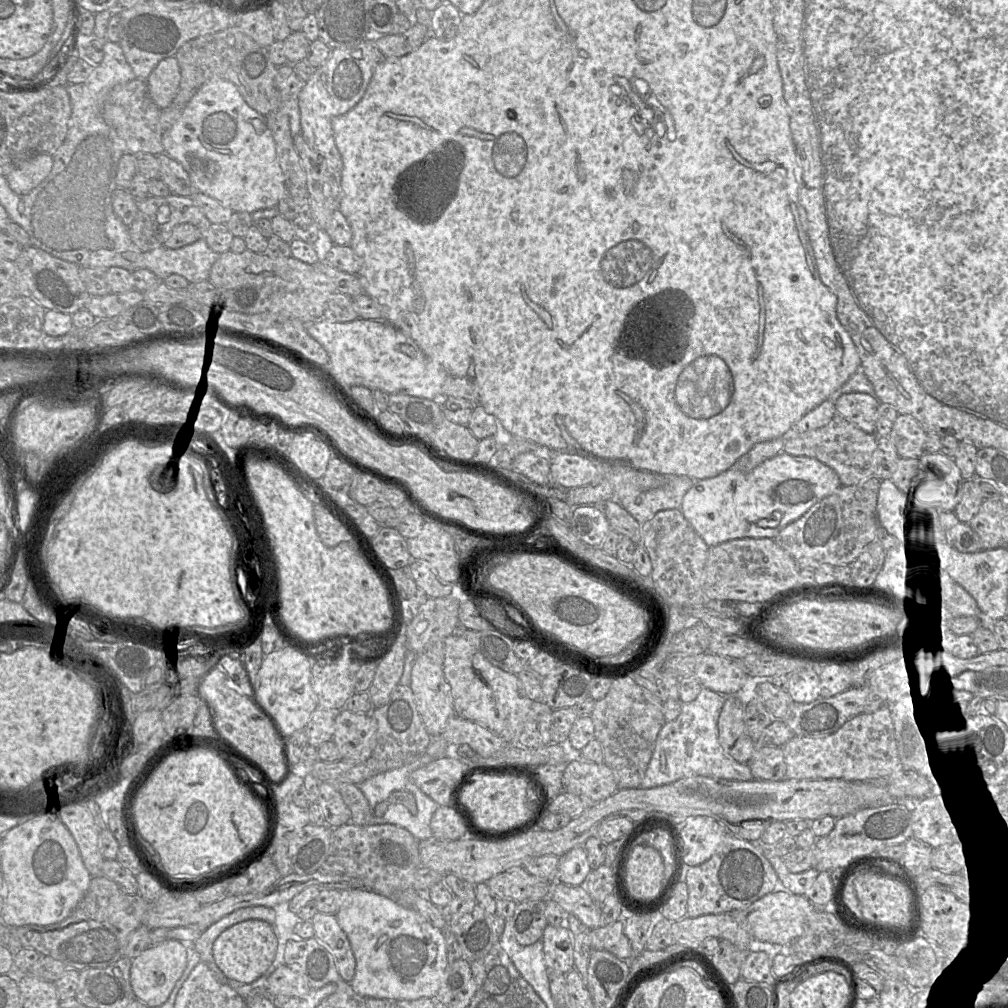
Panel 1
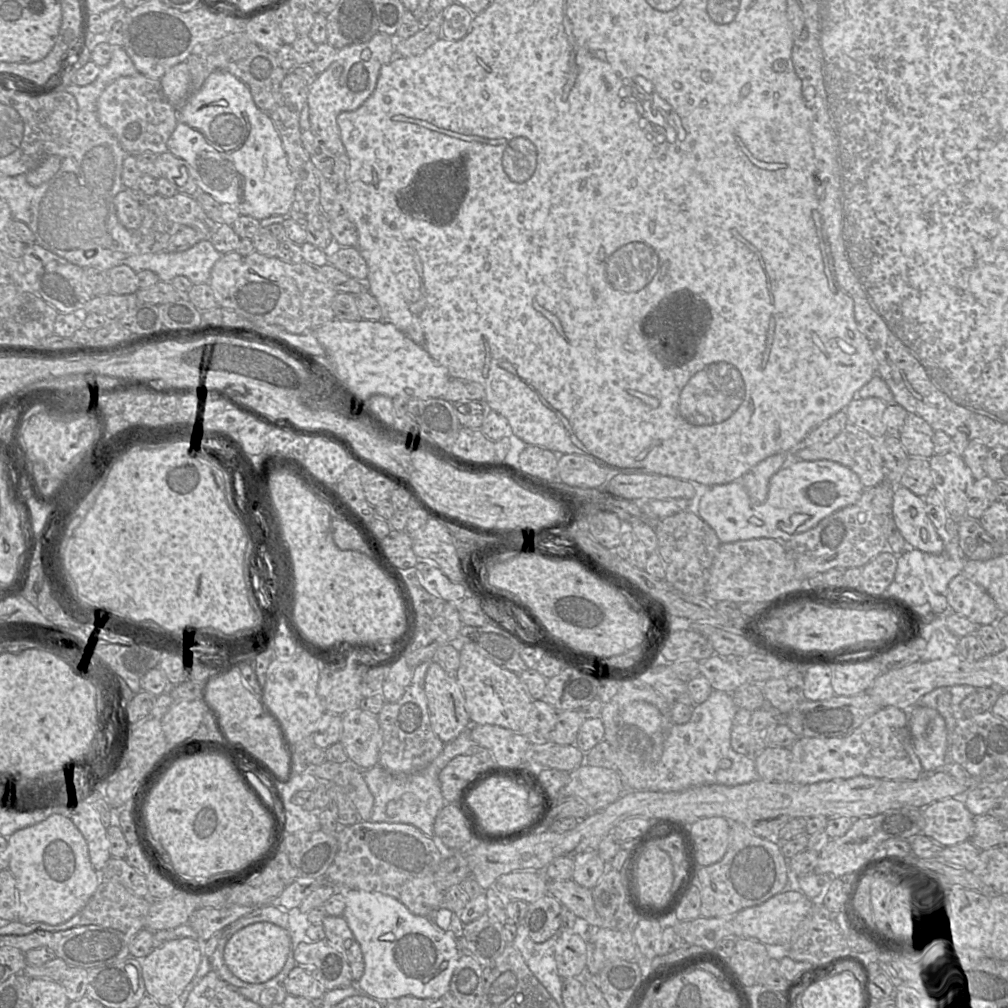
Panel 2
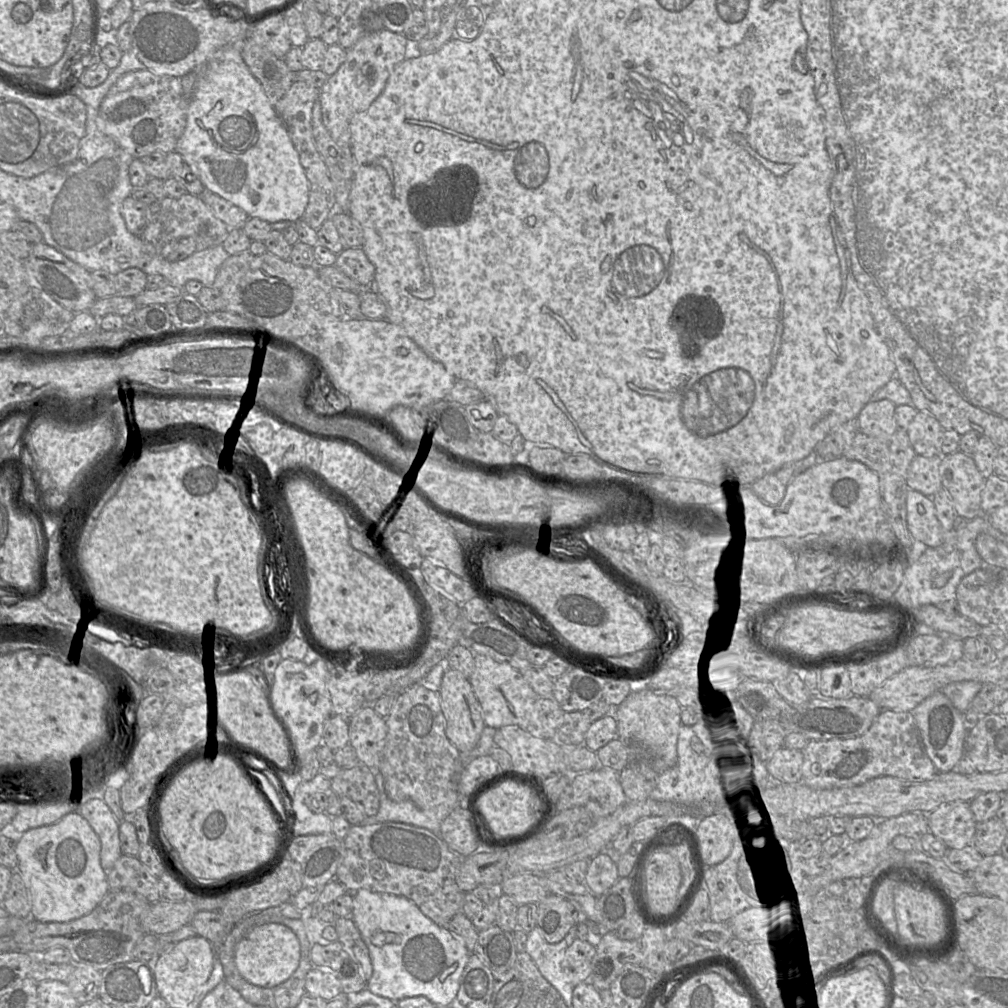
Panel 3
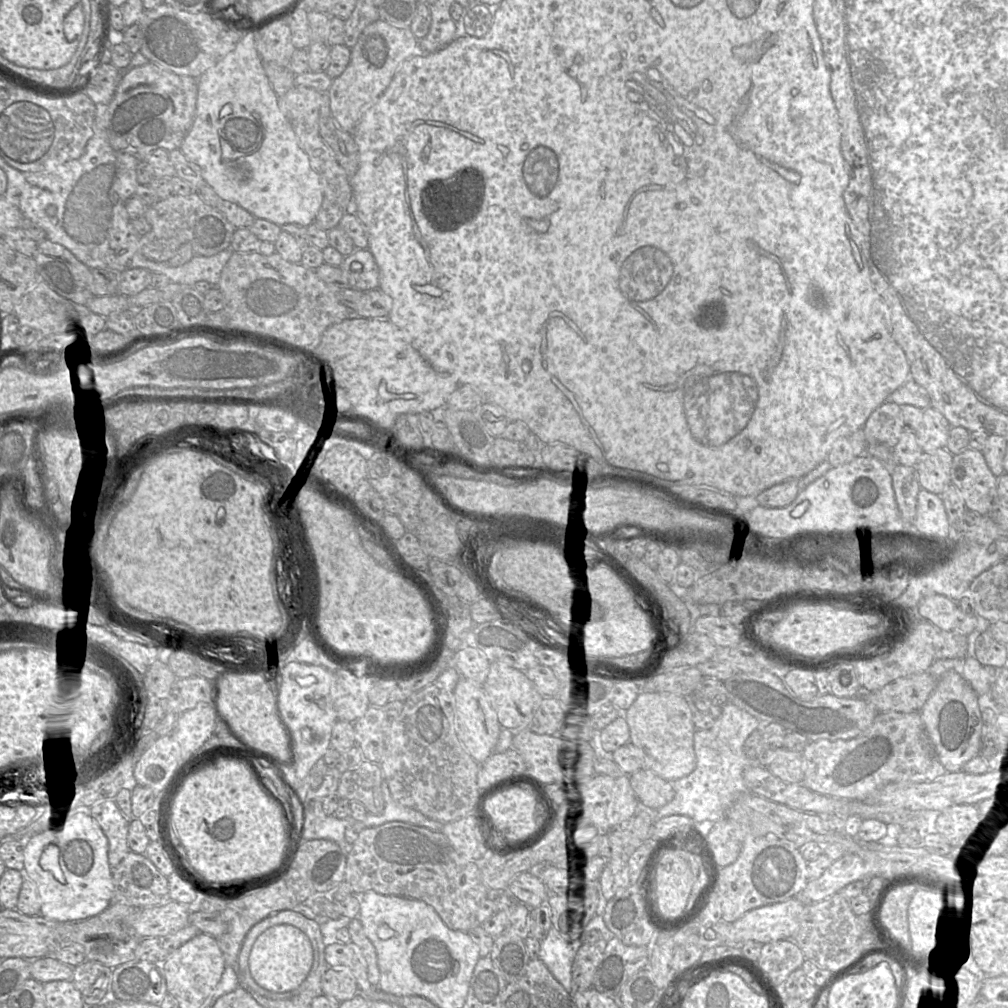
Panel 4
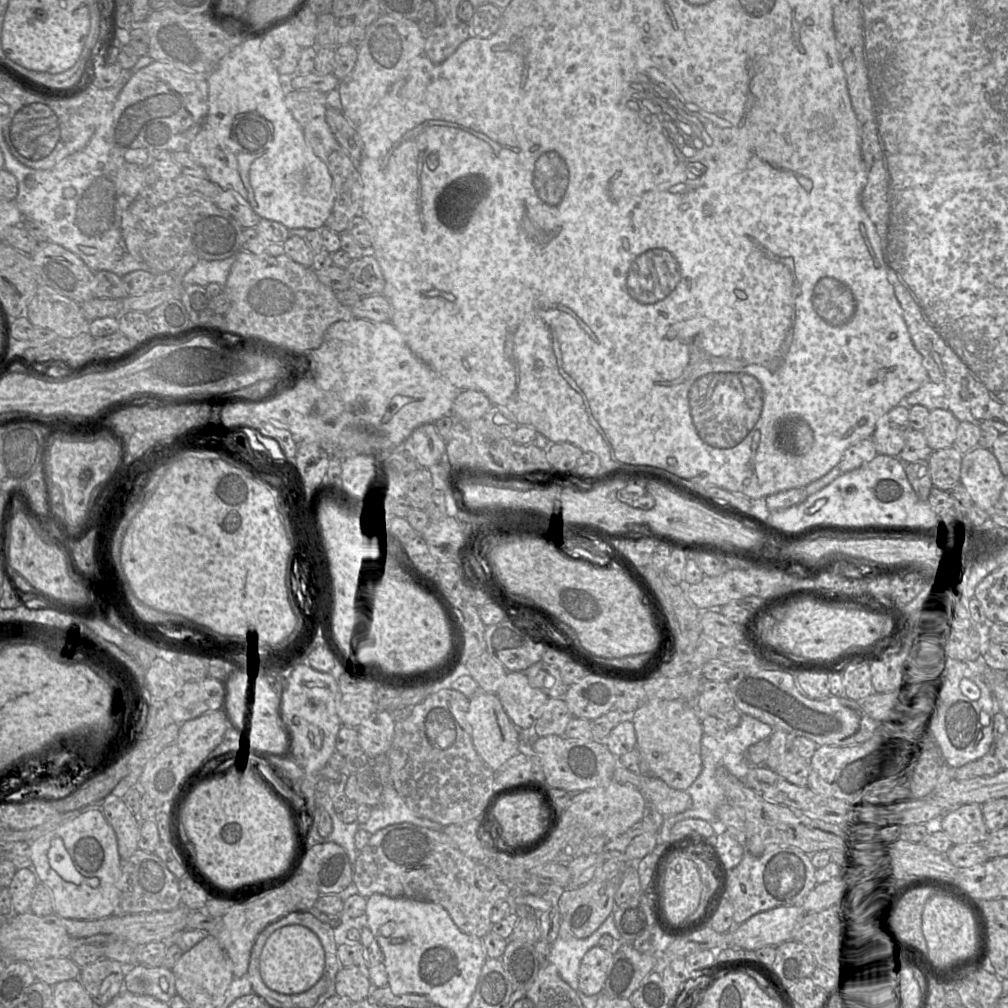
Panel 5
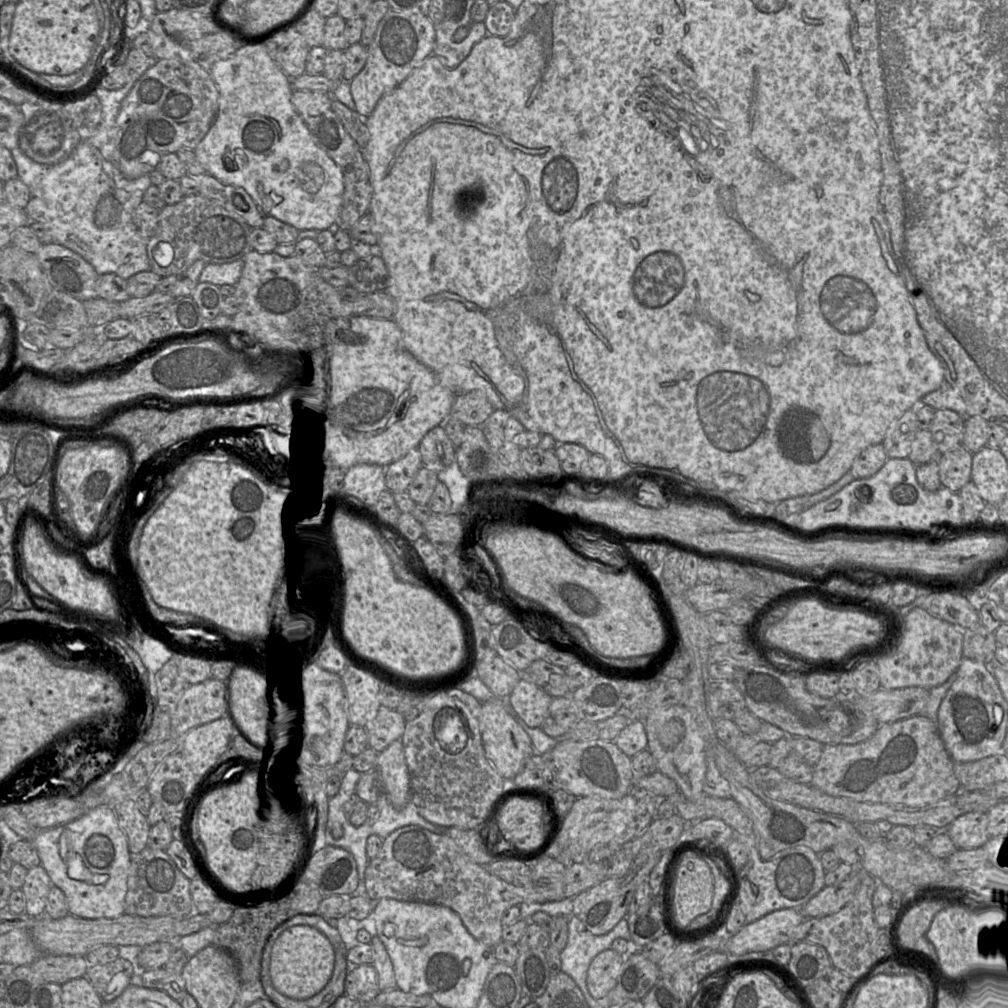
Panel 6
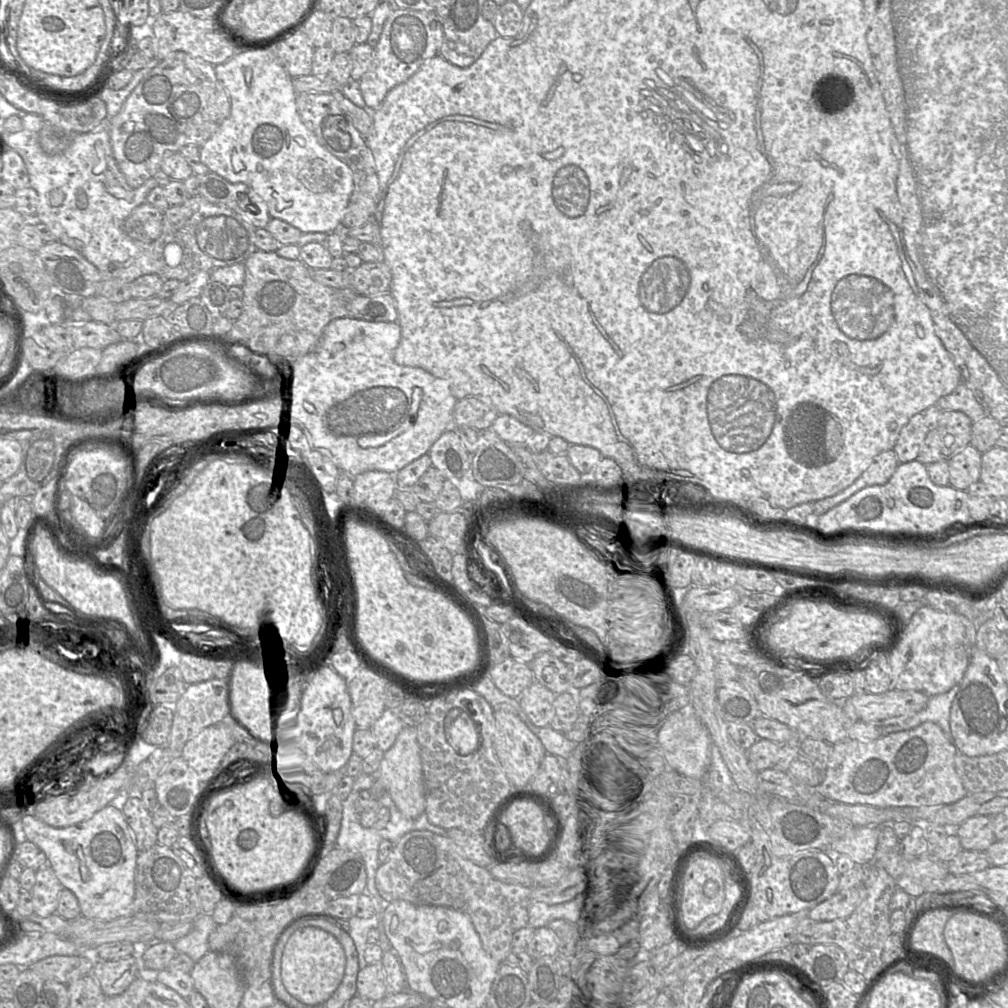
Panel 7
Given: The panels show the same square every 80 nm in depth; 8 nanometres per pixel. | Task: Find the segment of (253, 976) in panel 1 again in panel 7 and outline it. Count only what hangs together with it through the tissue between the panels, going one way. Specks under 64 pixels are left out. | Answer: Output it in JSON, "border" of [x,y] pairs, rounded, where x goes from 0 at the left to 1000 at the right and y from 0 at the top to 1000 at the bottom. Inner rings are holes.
{"border":[[[311,919],[295,922],[285,933],[279,948],[278,966],[284,983],[304,997],[324,993],[336,979],[342,964],[342,945],[327,926]]]}

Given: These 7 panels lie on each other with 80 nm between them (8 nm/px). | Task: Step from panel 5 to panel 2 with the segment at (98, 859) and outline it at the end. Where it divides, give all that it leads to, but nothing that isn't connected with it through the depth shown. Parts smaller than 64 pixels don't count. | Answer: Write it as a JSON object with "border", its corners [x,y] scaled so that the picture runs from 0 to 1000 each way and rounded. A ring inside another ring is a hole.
{"border":[[[53,808],[46,813],[20,822],[8,831],[9,860],[18,886],[18,910],[23,917],[45,916],[59,918],[75,908],[88,894],[100,875],[100,867],[92,861],[87,839],[81,826],[71,813]]]}

